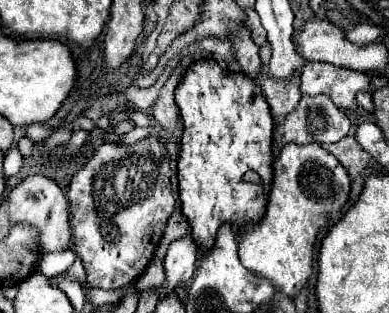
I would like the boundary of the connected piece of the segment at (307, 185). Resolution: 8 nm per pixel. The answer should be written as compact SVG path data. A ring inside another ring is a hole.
M287 143L273 163L273 179L263 217L239 227L237 245L241 263L249 271L267 277L287 297L295 297L311 277L313 247L319 229L341 213L349 191L349 175L333 153L325 151L319 143Z

